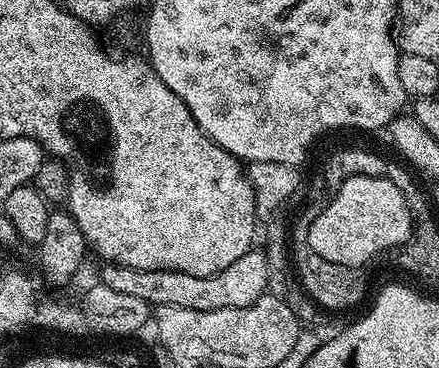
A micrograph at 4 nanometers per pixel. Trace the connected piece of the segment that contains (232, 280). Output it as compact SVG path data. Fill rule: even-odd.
M252 247L236 263L224 267L216 275L184 275L184 271L140 271L123 265L101 266L101 284L112 287L112 291L120 291L120 295L132 295L136 299L144 299L152 307L167 305L177 309L192 311L216 311L228 307L248 307L256 303L267 292L268 259L261 248Z

